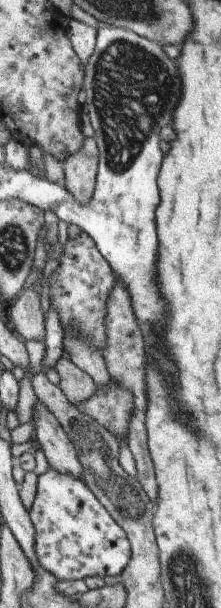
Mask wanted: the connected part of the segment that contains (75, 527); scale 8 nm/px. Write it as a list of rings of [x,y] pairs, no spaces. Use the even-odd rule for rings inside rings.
[[[48,468],[38,477],[29,515],[36,531],[36,558],[57,581],[84,580],[91,576],[118,577],[130,562],[131,546],[126,532],[81,478]]]

